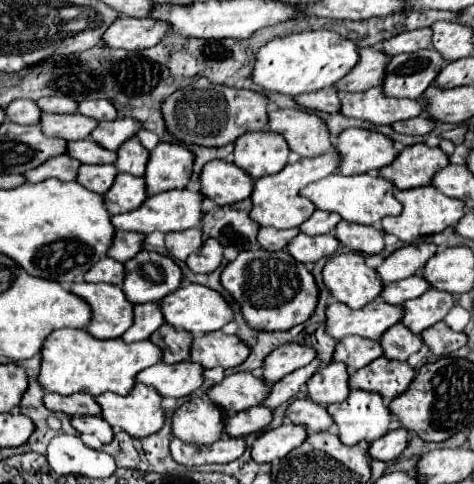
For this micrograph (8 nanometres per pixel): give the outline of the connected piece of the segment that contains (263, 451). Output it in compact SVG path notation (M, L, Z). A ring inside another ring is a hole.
M283 424L279 428L265 430L255 438L251 446L251 458L257 464L279 460L285 454L289 454L293 448L301 446L305 436L307 436L307 428L297 424Z

